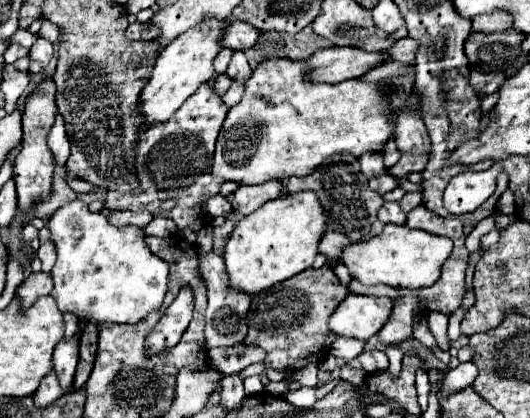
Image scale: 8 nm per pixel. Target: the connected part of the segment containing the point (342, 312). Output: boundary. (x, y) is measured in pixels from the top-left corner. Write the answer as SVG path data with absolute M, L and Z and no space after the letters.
M350 292L330 316L328 326L330 332L336 336L368 340L384 326L384 322L390 316L390 310L392 310L390 298L358 296Z

